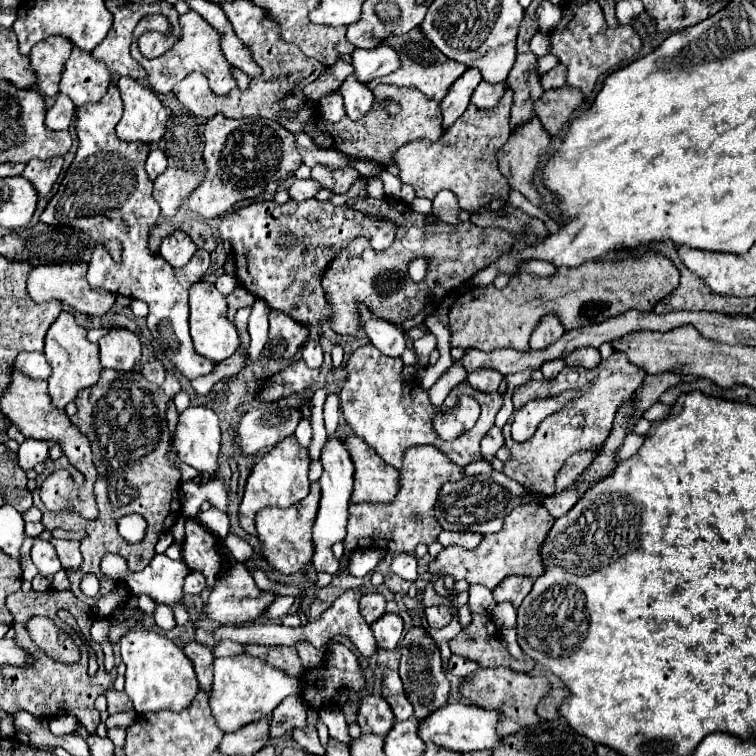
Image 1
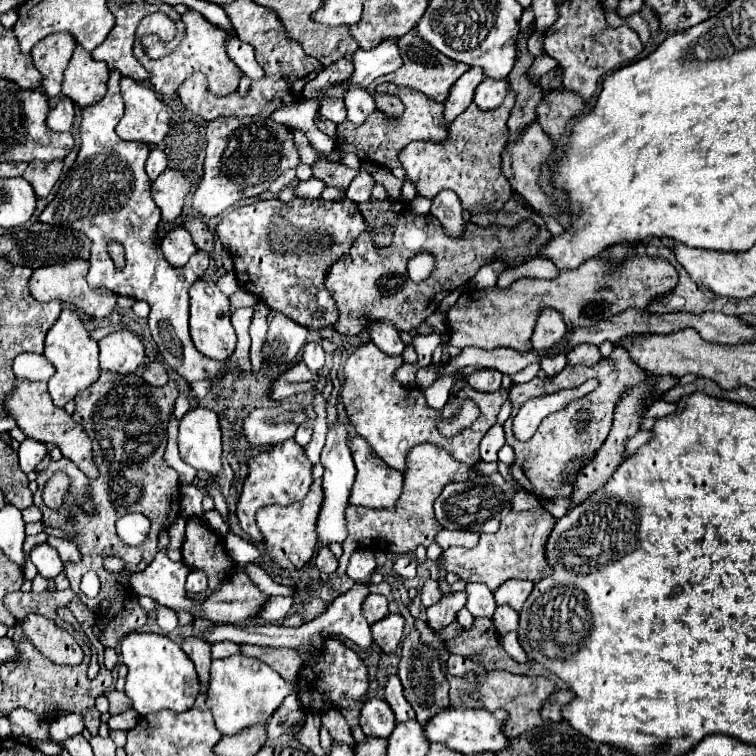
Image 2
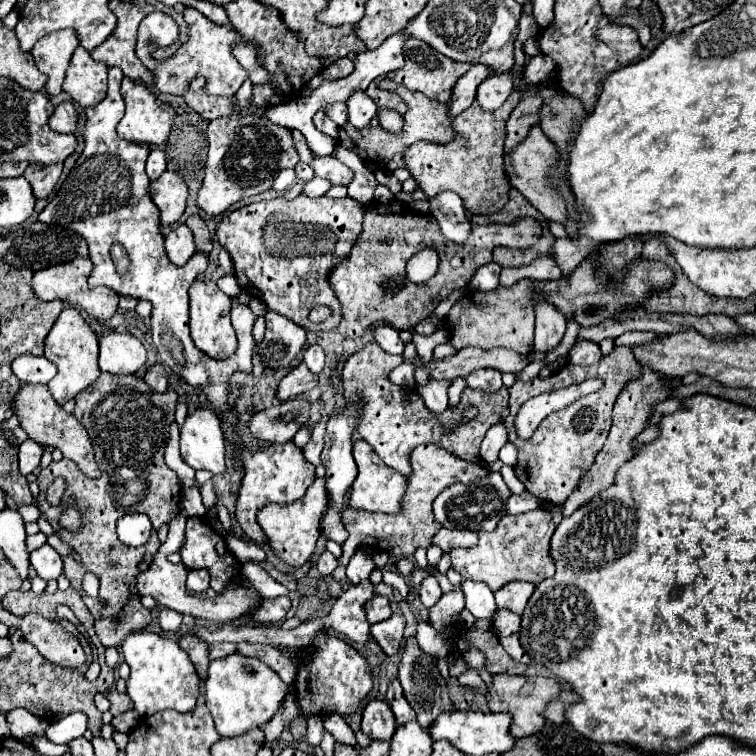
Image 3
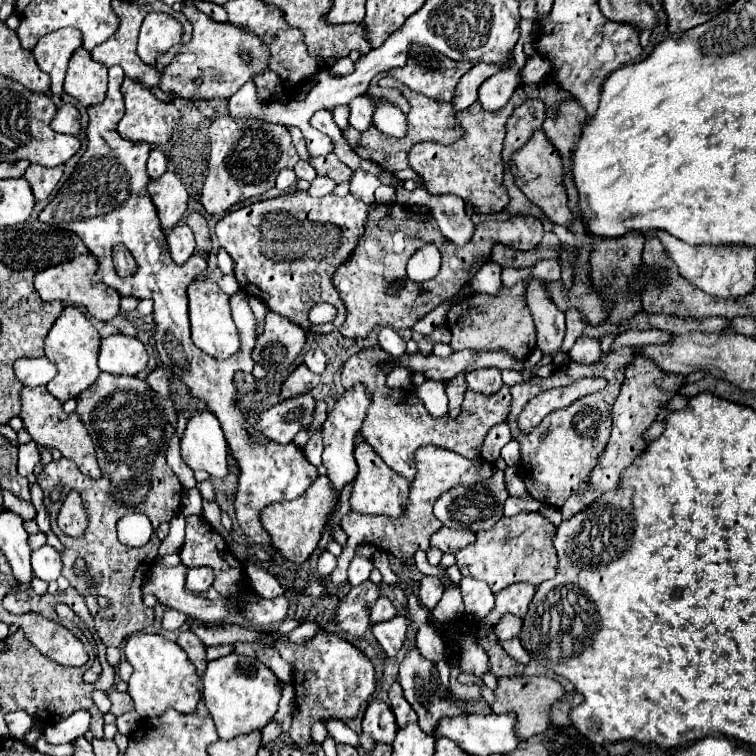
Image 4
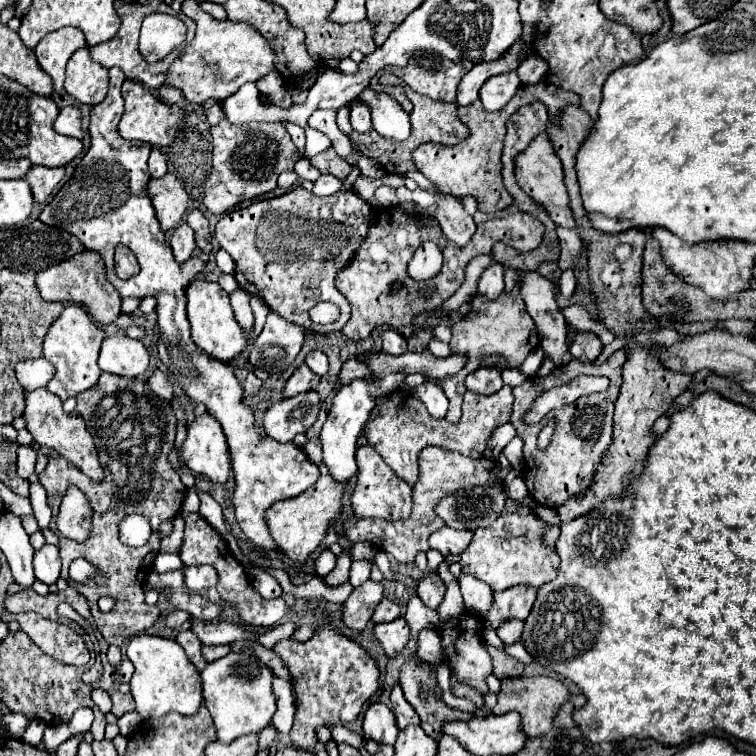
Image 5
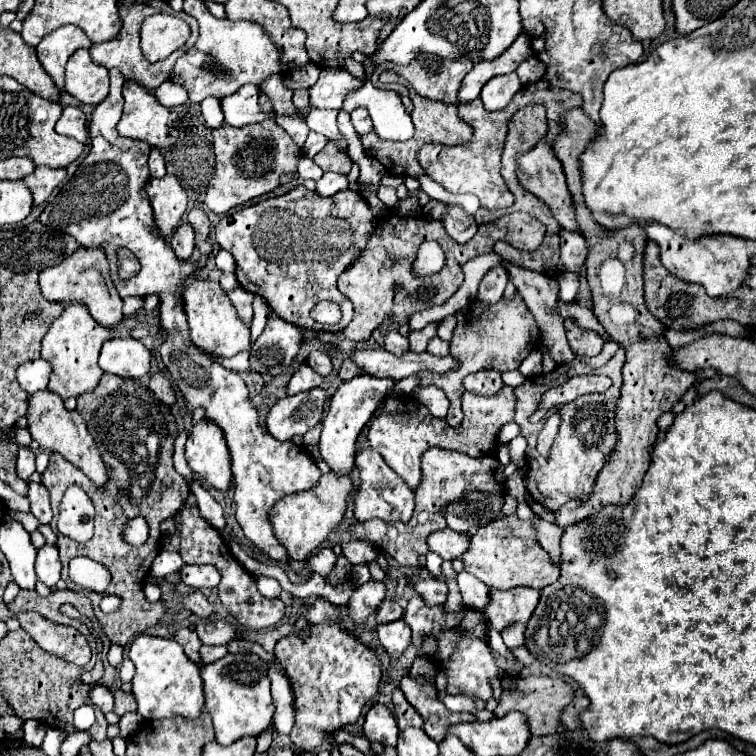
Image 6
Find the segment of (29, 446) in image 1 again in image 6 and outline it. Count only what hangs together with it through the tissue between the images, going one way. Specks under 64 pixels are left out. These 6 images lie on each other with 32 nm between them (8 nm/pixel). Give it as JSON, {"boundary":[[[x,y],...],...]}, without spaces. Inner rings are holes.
{"boundary":[[[20,446],[18,450],[18,462],[16,462],[16,472],[22,480],[30,480],[30,476],[36,472],[36,466],[34,466],[34,452],[26,446]]]}

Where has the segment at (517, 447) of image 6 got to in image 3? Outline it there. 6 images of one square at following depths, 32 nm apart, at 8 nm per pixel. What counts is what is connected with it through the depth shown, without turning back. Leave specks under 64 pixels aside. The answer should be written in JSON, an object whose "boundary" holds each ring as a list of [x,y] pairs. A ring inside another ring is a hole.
{"boundary":[[[508,442],[508,444],[500,450],[500,460],[502,460],[504,464],[508,464],[508,466],[514,466],[516,460],[518,460],[518,448],[516,448],[512,442]]]}

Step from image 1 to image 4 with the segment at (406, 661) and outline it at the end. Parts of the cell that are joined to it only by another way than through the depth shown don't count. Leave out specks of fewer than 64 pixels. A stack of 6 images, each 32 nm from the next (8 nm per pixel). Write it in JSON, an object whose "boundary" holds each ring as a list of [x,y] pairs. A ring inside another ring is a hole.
{"boundary":[[[418,648],[410,650],[404,658],[404,662],[400,664],[400,676],[398,676],[398,682],[404,690],[404,696],[406,700],[410,702],[410,706],[414,708],[414,712],[418,714],[418,724],[420,728],[426,732],[426,734],[432,734],[434,736],[434,730],[436,730],[436,724],[444,718],[444,716],[458,716],[460,714],[460,708],[454,706],[452,702],[448,702],[444,698],[444,686],[440,684],[438,680],[438,672],[436,672],[436,666],[428,660],[424,660],[418,652]]]}

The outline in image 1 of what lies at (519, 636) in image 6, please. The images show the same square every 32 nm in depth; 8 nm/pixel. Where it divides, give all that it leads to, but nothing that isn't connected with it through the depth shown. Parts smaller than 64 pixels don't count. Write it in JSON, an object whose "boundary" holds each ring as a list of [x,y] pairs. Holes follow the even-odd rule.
{"boundary":[[[510,602],[496,604],[496,608],[492,612],[492,618],[494,618],[496,628],[500,628],[500,630],[514,628],[516,626],[516,608]]]}

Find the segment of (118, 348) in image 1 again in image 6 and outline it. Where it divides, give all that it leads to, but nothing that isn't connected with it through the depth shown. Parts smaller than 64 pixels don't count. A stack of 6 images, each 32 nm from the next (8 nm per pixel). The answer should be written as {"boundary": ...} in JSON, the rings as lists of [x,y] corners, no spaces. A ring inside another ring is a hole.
{"boundary":[[[112,338],[102,346],[100,368],[120,378],[142,378],[150,372],[150,350],[134,338]]]}

